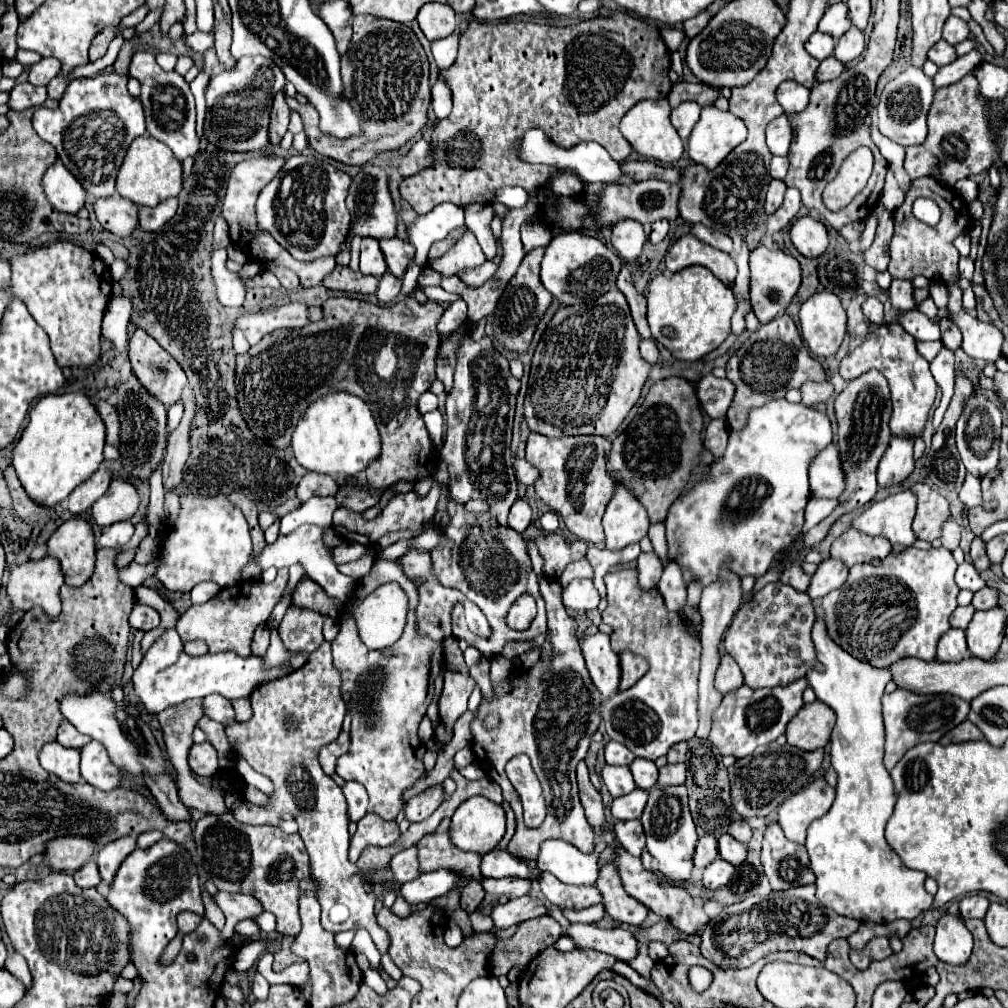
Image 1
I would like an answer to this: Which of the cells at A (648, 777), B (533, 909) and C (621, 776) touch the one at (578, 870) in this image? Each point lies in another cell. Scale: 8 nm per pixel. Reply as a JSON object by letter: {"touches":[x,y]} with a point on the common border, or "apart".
{"A":"apart","B":"apart","C":"apart"}

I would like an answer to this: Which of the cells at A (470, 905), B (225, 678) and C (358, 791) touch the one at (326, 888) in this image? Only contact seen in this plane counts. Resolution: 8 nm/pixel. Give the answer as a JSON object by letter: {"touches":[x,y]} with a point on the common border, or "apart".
{"A":"apart","B":{"touches":[266,682]},"C":{"touches":[346,804]}}

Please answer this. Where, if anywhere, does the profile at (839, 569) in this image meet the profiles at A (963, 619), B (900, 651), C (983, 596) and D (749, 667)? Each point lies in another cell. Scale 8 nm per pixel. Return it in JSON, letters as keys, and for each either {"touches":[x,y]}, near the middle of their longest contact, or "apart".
{"A":"apart","B":{"touches":[836,588]},"C":"apart","D":{"touches":[810,597]}}

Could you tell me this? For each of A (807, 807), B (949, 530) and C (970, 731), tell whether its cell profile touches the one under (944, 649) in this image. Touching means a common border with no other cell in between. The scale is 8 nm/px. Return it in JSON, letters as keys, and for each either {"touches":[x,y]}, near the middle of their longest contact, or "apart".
{"A":"apart","B":"apart","C":"apart"}

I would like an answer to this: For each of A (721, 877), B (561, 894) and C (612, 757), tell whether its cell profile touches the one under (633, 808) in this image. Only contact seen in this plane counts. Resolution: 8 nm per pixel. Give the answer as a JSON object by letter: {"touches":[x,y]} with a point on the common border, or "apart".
{"A":"apart","B":"apart","C":"apart"}

